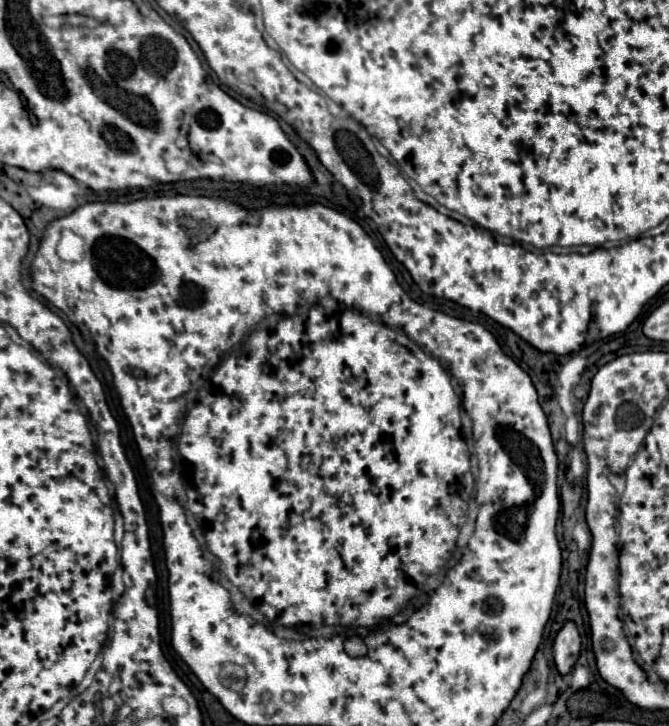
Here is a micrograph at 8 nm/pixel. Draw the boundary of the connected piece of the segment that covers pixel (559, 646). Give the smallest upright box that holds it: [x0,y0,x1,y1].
[553,622,581,674]

